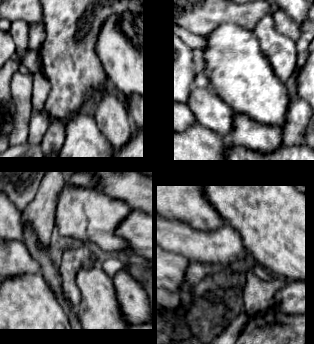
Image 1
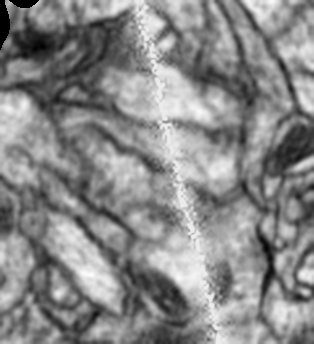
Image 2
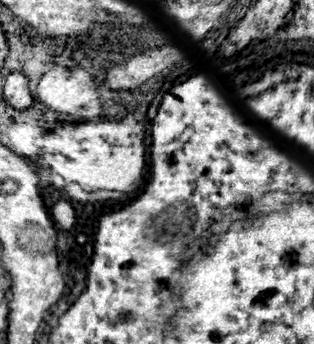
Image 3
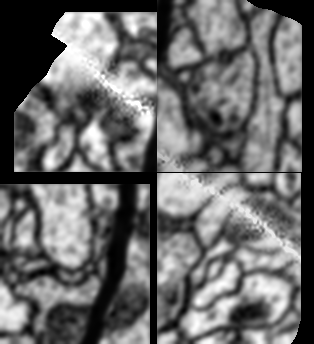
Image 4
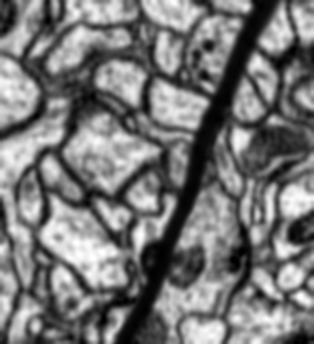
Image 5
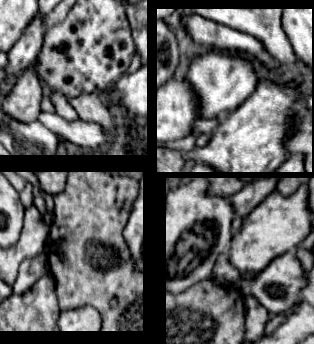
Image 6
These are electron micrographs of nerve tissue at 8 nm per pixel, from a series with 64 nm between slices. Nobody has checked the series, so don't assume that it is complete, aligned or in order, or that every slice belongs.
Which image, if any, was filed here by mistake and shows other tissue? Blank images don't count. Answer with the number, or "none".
3

